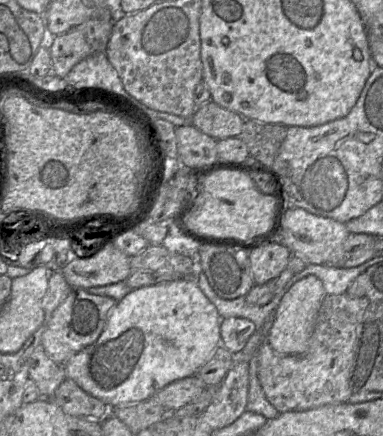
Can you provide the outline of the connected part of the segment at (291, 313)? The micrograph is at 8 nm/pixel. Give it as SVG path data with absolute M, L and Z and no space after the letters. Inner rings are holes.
M308 275L290 287L274 313L267 335L267 343L274 351L286 355L304 355L307 353L315 321L326 295L322 281L314 275Z

